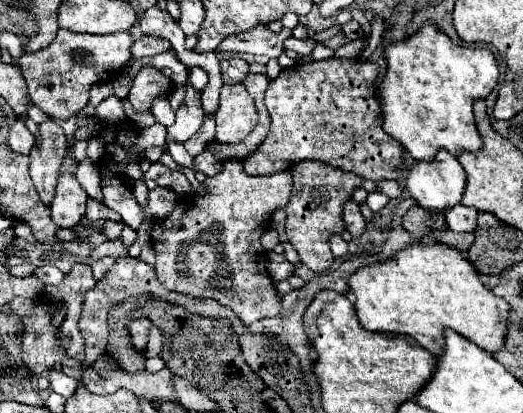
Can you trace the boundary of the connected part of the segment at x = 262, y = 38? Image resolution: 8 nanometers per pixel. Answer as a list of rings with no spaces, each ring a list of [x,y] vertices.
[[[261,26],[225,38],[217,52],[249,52],[249,54],[263,54],[269,58],[277,58],[283,52],[283,42],[267,26]]]

